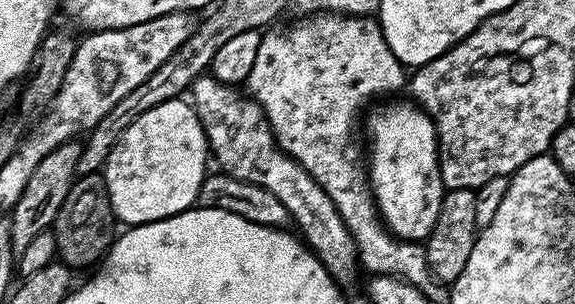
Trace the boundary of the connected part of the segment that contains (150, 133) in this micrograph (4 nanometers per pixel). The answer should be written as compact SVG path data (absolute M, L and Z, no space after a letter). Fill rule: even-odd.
M186 100L166 101L145 111L145 115L129 123L127 130L119 136L119 142L113 147L107 157L107 164L101 170L103 178L107 180L111 210L127 227L153 223L183 213L199 200L201 183L209 173L207 161L209 165L207 136L201 127L199 116Z

